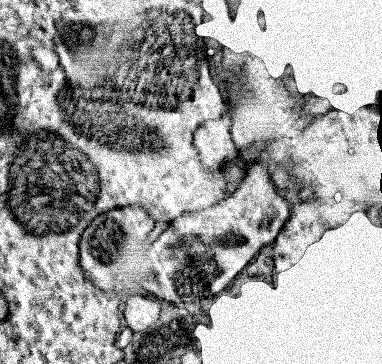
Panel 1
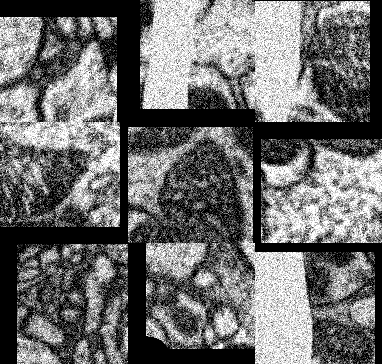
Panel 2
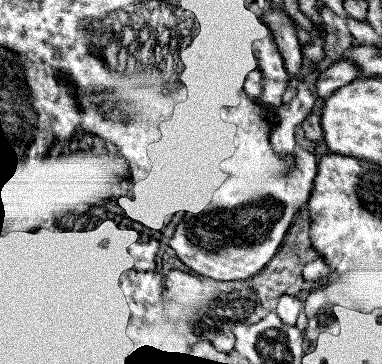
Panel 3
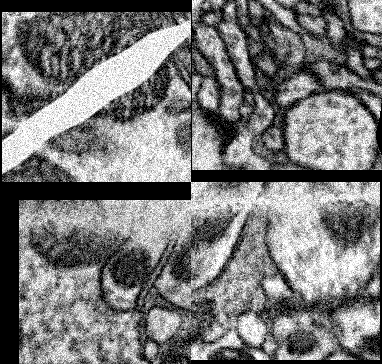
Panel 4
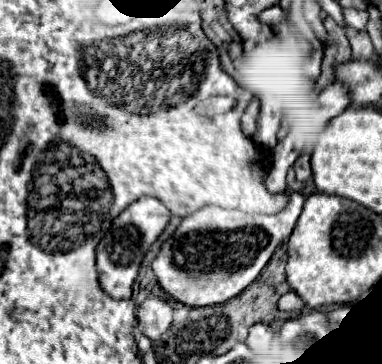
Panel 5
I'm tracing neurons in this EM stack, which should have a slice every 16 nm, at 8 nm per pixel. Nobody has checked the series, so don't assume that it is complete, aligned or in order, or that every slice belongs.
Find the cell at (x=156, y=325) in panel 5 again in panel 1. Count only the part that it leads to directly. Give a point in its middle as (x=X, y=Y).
(x=141, y=312)

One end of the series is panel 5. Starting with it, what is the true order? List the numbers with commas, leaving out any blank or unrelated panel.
5, 3, 4, 2, 1

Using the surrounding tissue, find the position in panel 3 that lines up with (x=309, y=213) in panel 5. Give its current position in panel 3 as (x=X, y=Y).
(x=324, y=174)

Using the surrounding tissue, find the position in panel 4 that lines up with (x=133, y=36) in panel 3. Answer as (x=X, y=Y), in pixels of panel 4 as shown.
(x=63, y=40)

